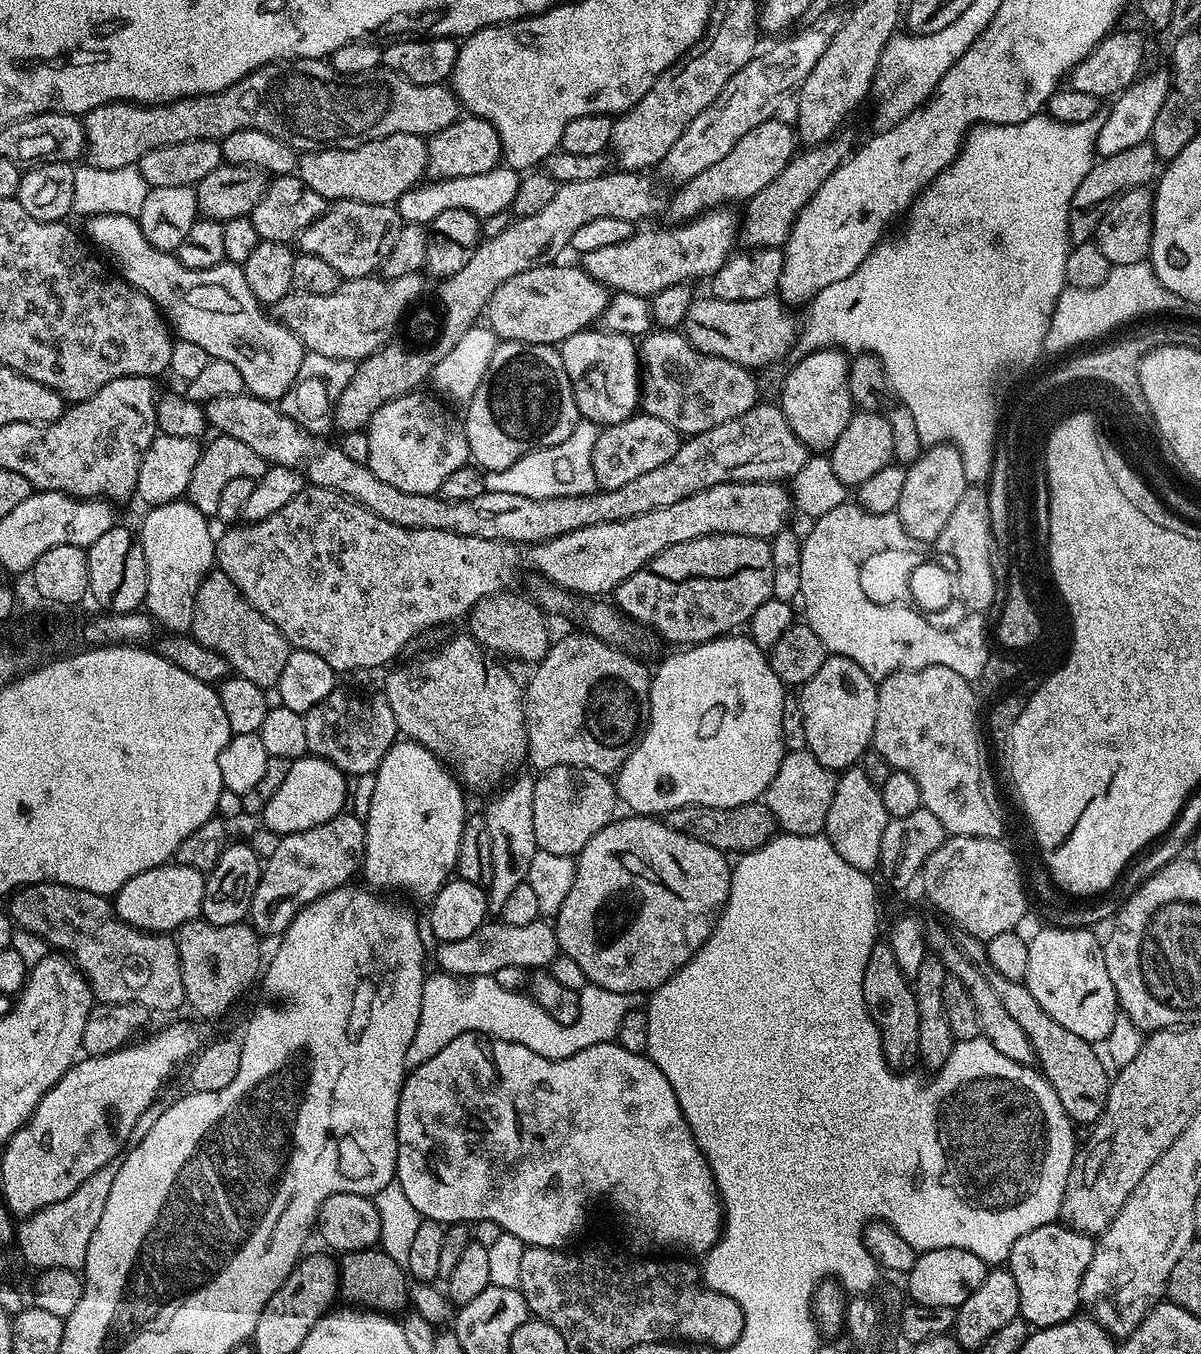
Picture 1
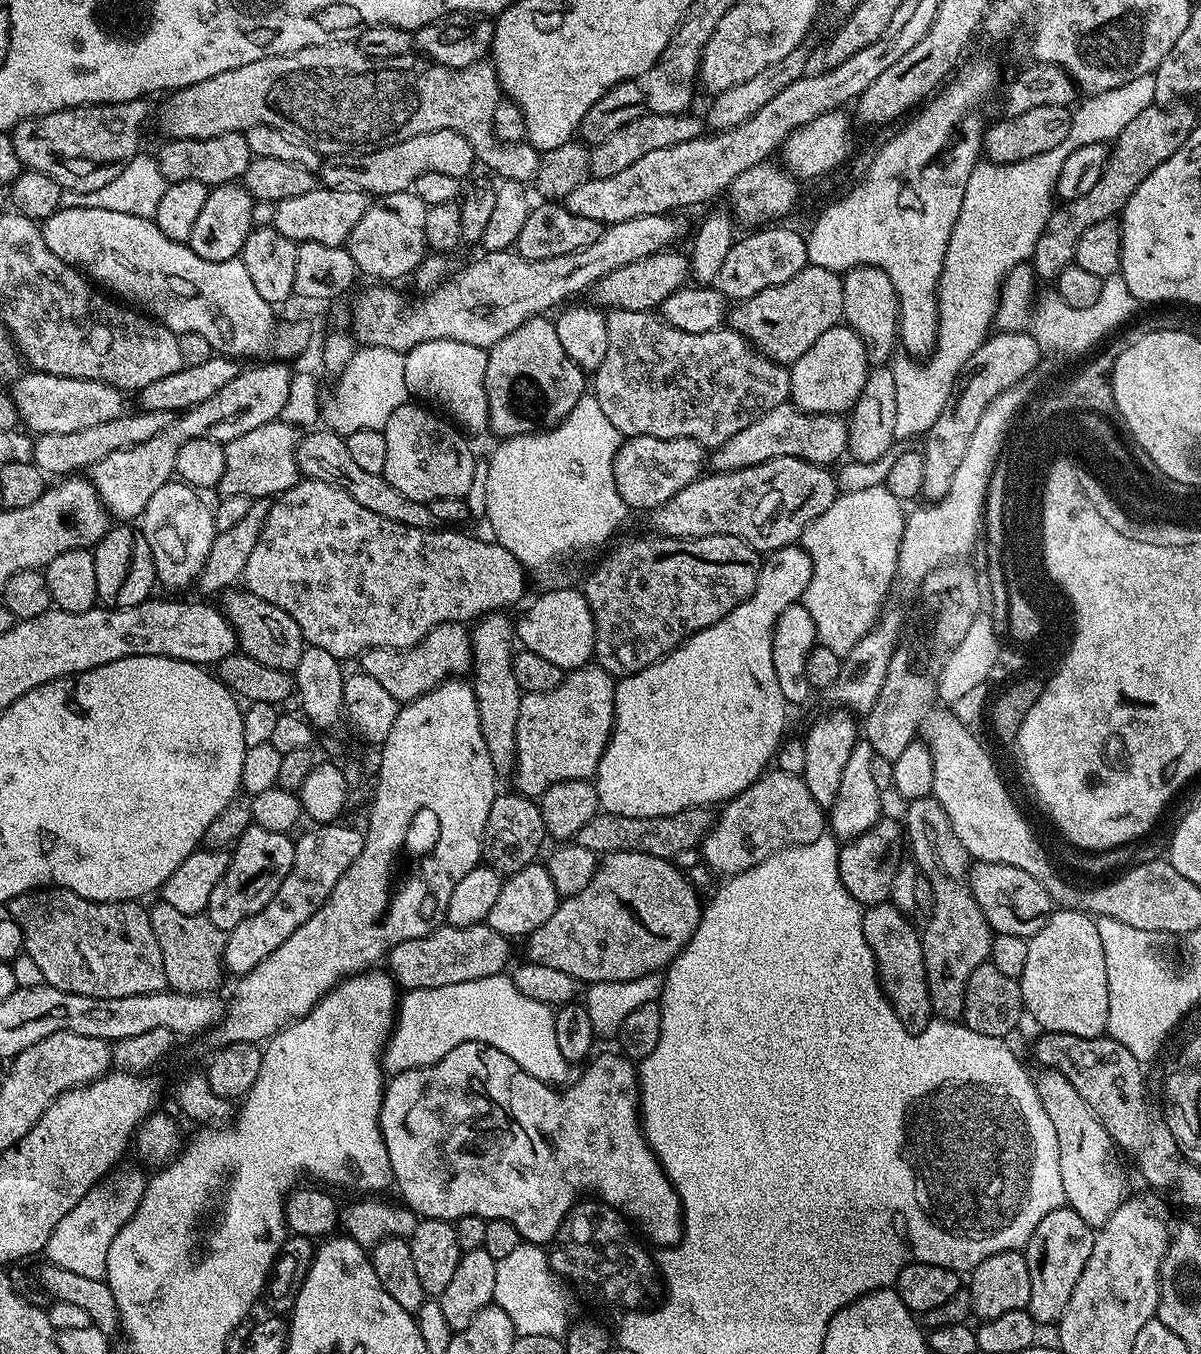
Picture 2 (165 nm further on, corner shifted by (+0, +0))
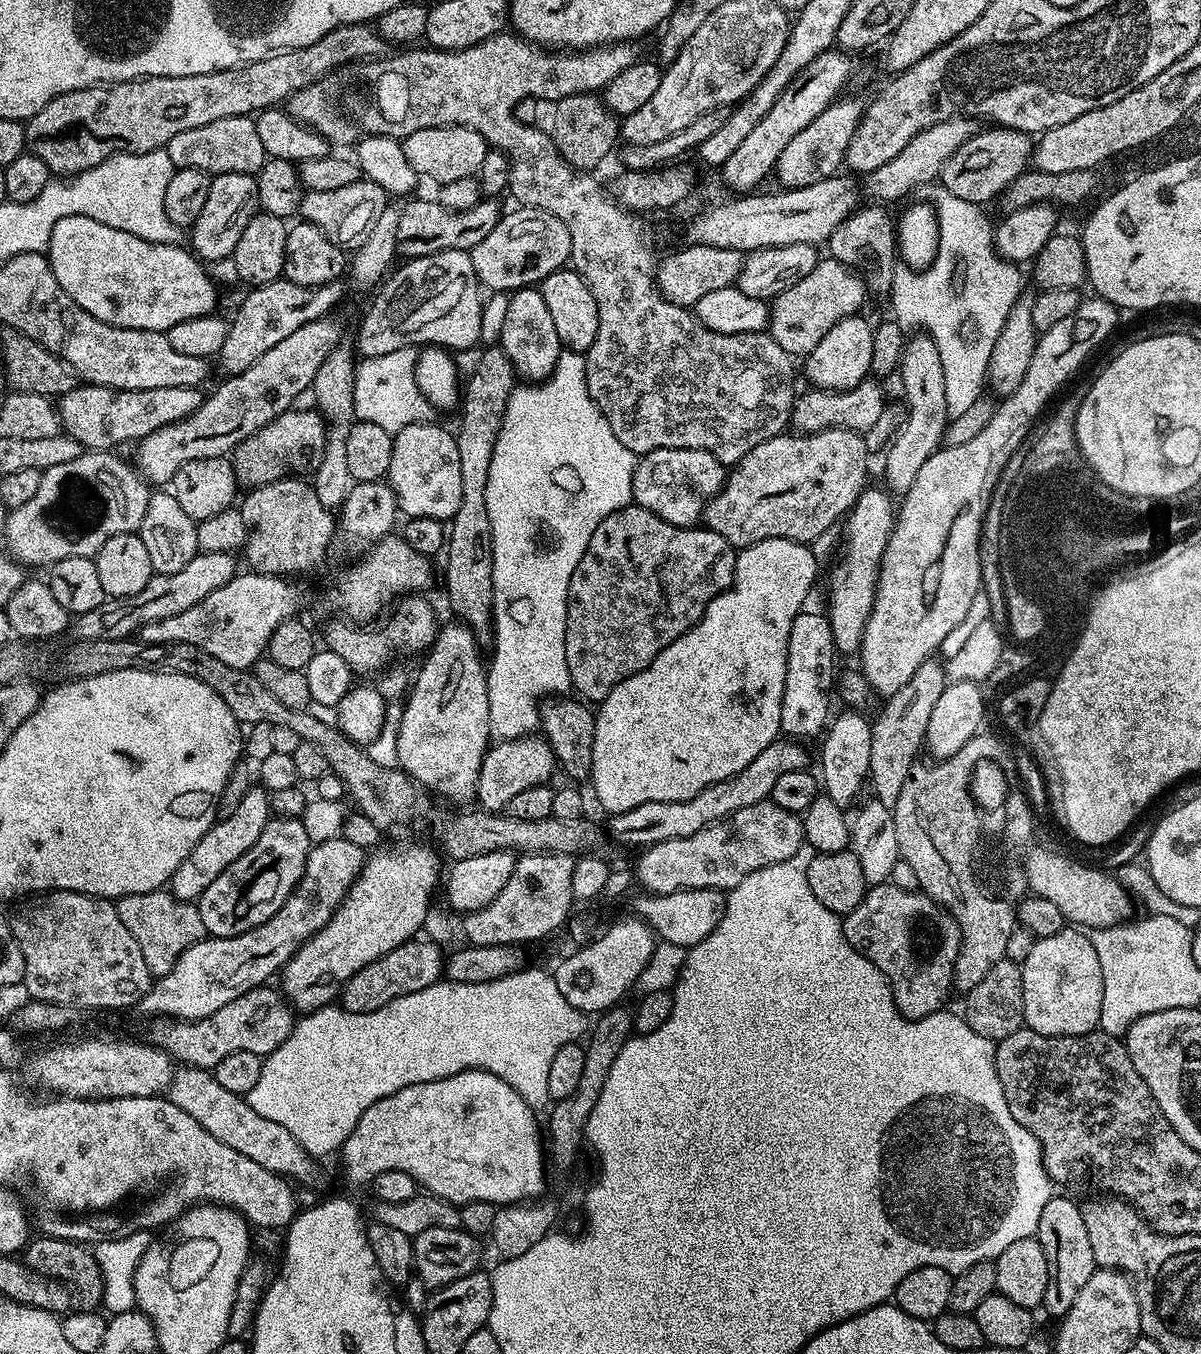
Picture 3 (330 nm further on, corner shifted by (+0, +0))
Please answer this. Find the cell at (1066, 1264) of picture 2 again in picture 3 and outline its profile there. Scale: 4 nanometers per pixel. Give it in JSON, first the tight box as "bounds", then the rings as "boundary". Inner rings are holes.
{"bounds":[1035,1194,1097,1318],"boundary":[[[1054,1194],[1050,1202],[1042,1210],[1042,1218],[1038,1218],[1038,1230],[1035,1238],[1046,1253],[1046,1270],[1050,1270],[1050,1278],[1046,1282],[1043,1311],[1048,1311],[1055,1318],[1062,1318],[1074,1306],[1074,1298],[1090,1282],[1090,1274],[1097,1270],[1094,1250],[1090,1250],[1090,1237],[1086,1235],[1084,1210],[1079,1203],[1075,1204],[1068,1196]]]}

